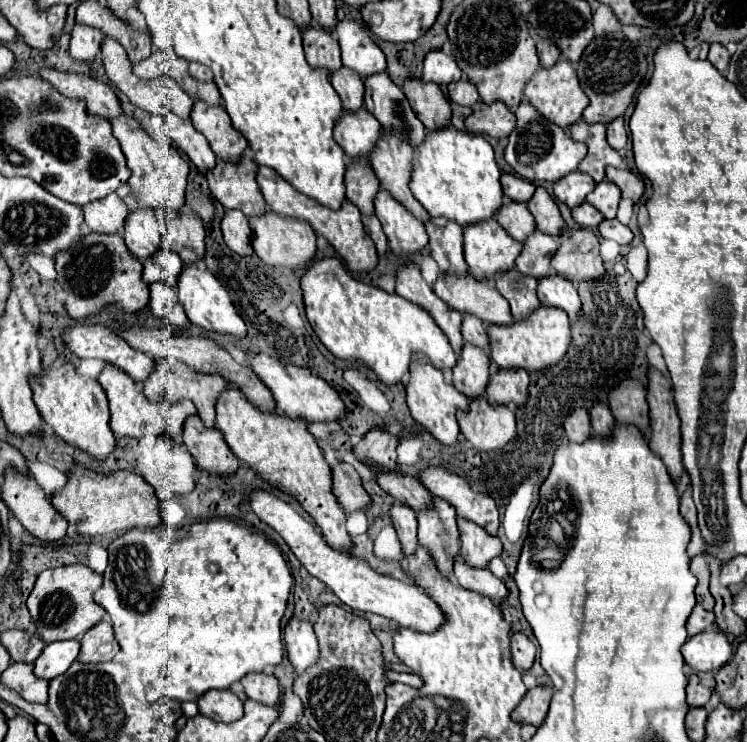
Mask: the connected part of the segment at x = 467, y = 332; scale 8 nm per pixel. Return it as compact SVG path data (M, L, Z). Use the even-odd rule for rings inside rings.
M464 314L460 330L462 330L462 336L464 336L466 342L488 350L488 334L486 334L486 328L484 328L482 320L476 320L476 316Z

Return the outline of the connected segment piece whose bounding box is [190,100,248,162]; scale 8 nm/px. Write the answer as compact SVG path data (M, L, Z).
M196 100L190 118L194 122L194 128L208 138L214 154L220 160L228 160L228 162L240 160L248 142L244 140L244 136L240 136L240 132L236 132L236 128L232 128L232 122L228 120L228 112L224 112L222 104L210 106L204 104L202 100Z

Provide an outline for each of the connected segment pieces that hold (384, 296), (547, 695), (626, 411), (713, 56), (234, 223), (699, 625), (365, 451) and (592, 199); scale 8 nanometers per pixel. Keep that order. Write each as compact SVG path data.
M322 258L314 260L304 276L300 278L300 288L302 288L302 298L304 298L304 308L306 308L306 318L312 324L314 332L322 340L322 344L338 358L344 360L362 360L366 366L374 370L374 374L384 382L384 384L398 384L406 378L408 374L408 364L410 356L414 352L424 352L436 368L452 368L456 364L456 354L452 352L452 346L448 344L448 336L440 330L438 324L434 324L434 318L418 304L398 296L398 294L388 294L376 286L364 284L356 278L352 278L346 270L346 266L338 258Z
M540 684L540 686L528 690L526 696L520 700L520 704L514 708L512 720L522 722L522 724L540 726L548 714L552 694L554 694L554 688L548 684Z
M620 380L608 394L608 404L618 424L634 424L642 432L648 430L646 390L638 380Z
M710 44L710 54L708 54L708 62L718 70L718 72L726 72L728 62L730 62L730 54L722 44Z
M226 210L220 228L222 228L222 234L224 234L224 242L236 254L250 256L254 252L252 242L250 242L252 232L250 232L250 226L248 226L248 218L240 210Z
M696 604L694 610L692 610L692 616L690 616L688 624L686 624L688 636L694 636L694 634L698 634L702 630L710 630L712 624L714 624L714 612L704 610L704 608L700 608L700 604Z
M374 426L354 446L354 456L360 462L370 462L370 464L394 470L396 468L396 446L398 446L396 434L392 434L386 426Z
M604 178L586 196L586 200L592 206L596 206L604 214L604 218L616 218L616 210L618 210L618 202L620 202L620 188L616 184L612 184L608 178Z

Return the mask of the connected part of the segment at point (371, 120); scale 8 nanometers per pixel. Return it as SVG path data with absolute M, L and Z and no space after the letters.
M366 108L360 112L342 112L334 124L334 138L350 160L356 156L370 160L370 152L378 140L378 134L380 122Z

